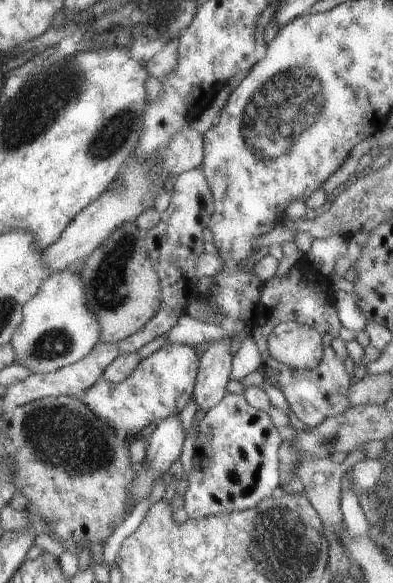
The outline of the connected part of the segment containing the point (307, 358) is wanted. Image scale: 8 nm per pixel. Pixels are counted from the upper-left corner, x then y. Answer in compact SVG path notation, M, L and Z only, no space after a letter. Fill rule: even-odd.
M294 321L278 324L268 337L269 355L279 363L299 370L314 369L322 357L320 334Z

